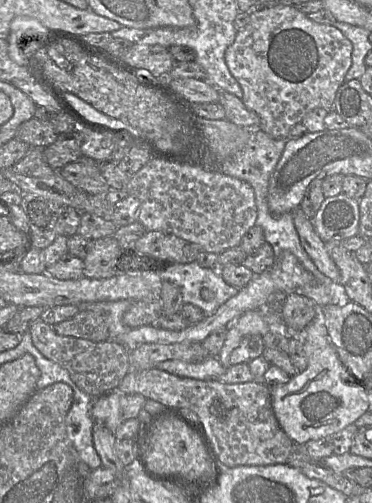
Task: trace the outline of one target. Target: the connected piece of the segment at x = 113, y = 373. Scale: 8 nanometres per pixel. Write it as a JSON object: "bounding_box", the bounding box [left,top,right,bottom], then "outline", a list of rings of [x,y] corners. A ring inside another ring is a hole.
{"bounding_box":[28,319,130,399],"outline":[[[41,319],[33,323],[28,332],[31,335],[33,345],[45,357],[66,369],[76,386],[93,399],[117,389],[121,380],[130,371],[129,350],[119,341],[93,342],[72,336],[62,336],[55,332],[53,326],[46,324]]]}

